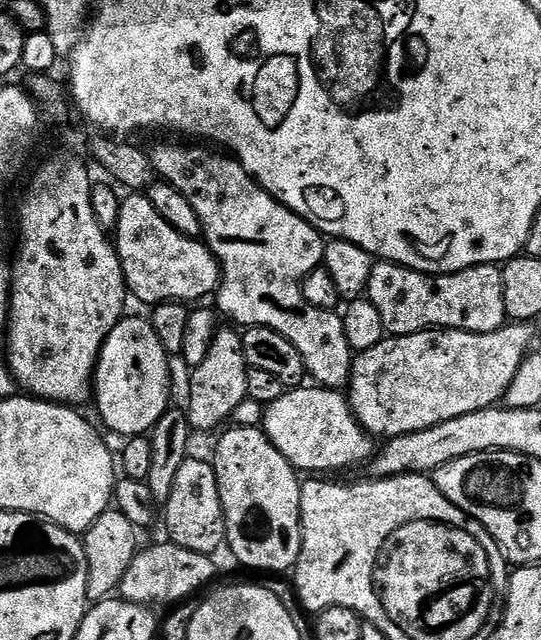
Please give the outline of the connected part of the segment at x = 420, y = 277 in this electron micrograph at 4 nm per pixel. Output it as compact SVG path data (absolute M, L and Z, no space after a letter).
M374 261L369 277L367 297L375 304L379 320L389 336L407 336L420 330L440 328L443 330L466 330L467 332L495 332L506 325L505 301L503 300L502 267L472 266L454 274L425 274L422 270L412 270L397 262Z

